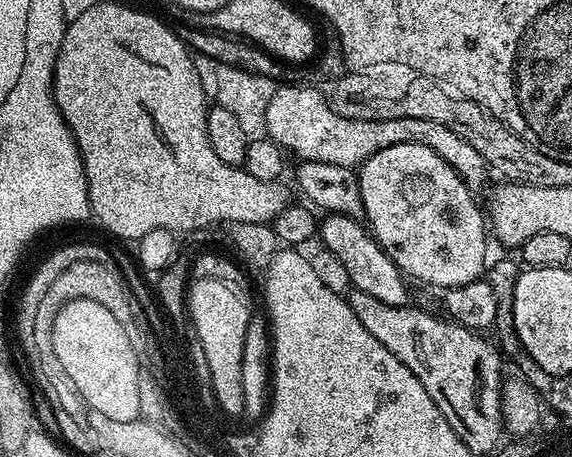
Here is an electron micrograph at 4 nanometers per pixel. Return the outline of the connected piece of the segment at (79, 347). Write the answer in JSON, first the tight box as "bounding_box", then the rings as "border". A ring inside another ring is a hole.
{"bounding_box":[52,300,142,421],"border":[[[92,300],[68,301],[56,313],[52,345],[59,358],[59,368],[66,374],[77,398],[82,398],[89,410],[104,413],[104,417],[112,417],[112,421],[139,418],[142,398],[137,380],[137,353],[130,344],[130,334],[108,309]]]}

